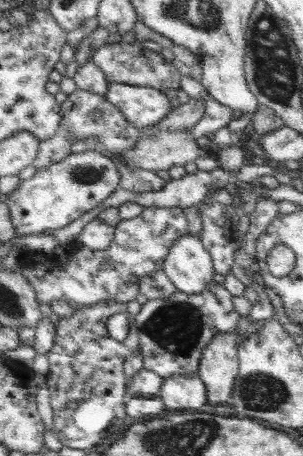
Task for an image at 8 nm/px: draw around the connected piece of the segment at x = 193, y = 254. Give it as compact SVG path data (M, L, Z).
M190 233L177 239L171 256L165 261L164 272L178 290L189 294L199 294L214 283L212 255Z

